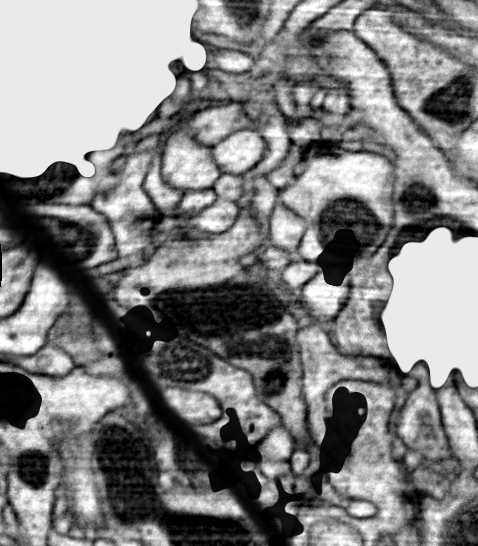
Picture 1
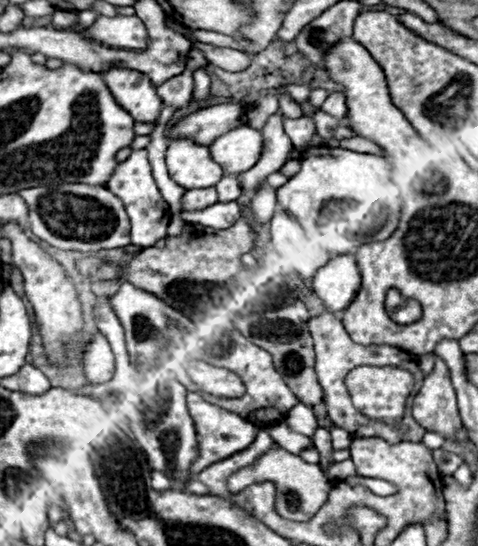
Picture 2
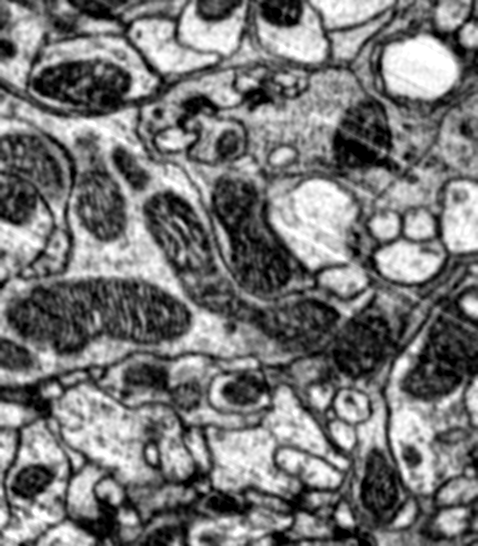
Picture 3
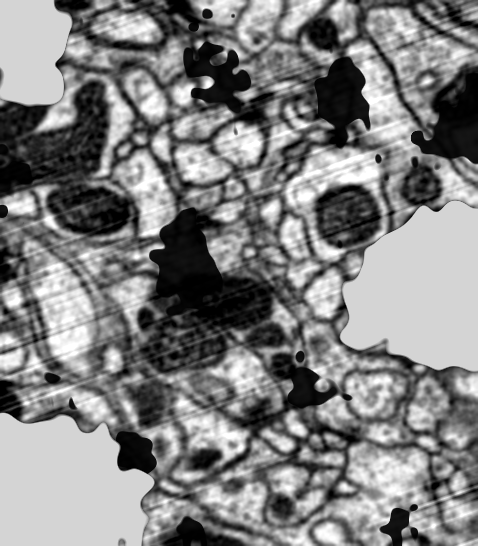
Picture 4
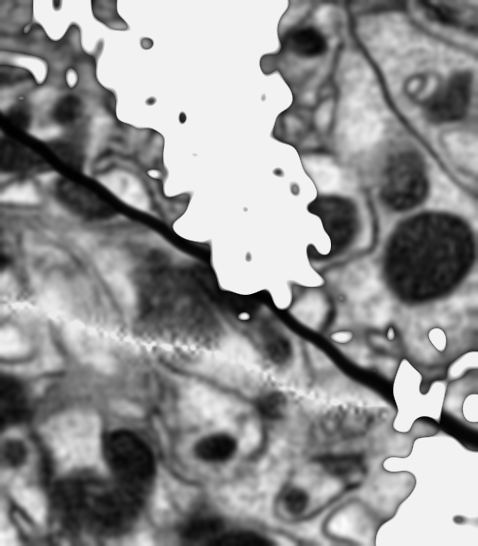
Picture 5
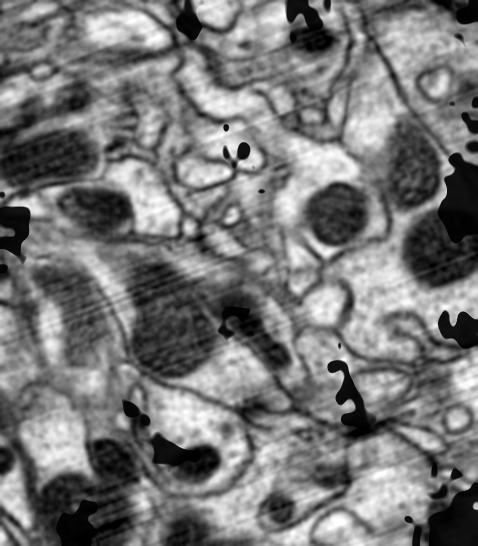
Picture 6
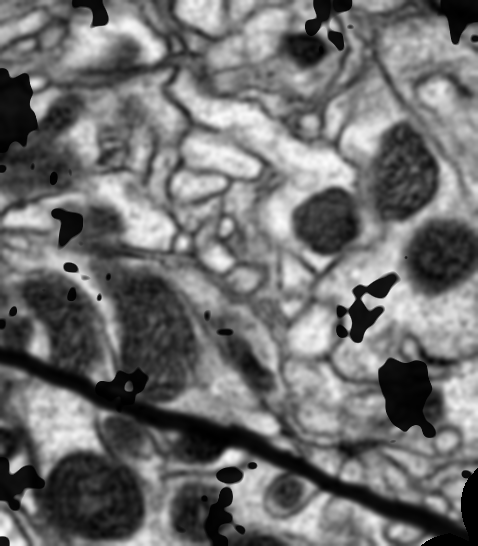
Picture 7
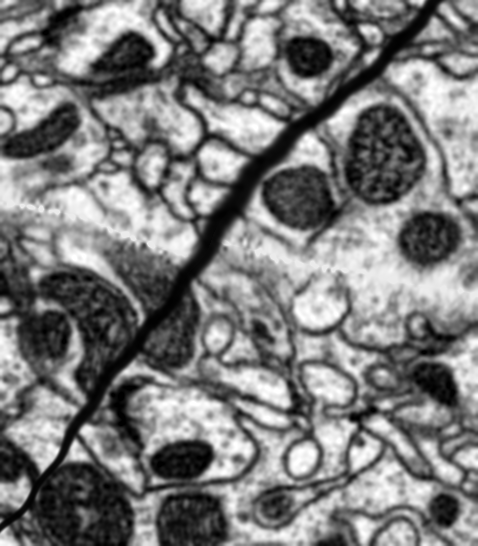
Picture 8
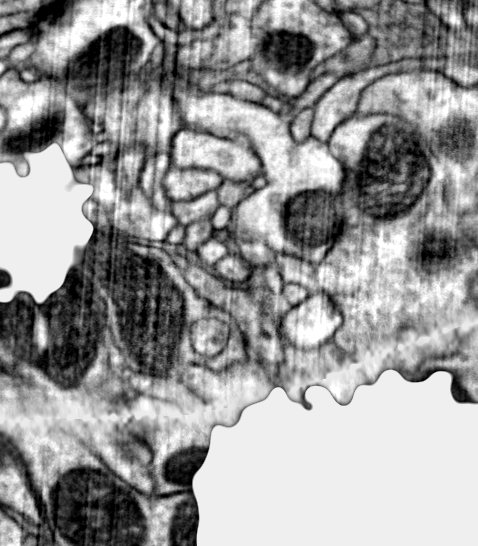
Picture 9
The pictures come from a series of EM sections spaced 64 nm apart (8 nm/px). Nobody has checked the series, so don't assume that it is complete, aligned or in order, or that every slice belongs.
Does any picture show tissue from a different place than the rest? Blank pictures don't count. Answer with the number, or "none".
3

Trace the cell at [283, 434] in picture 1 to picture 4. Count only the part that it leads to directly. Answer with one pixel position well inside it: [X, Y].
[295, 425]

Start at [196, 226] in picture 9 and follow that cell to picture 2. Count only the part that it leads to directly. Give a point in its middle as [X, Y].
[229, 190]

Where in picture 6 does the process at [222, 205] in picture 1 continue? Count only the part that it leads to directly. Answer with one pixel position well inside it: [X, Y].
[233, 216]

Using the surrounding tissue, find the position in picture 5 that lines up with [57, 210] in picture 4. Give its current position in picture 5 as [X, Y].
[56, 196]

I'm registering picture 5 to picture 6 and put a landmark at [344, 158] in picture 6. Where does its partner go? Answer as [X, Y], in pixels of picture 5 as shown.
[329, 168]

